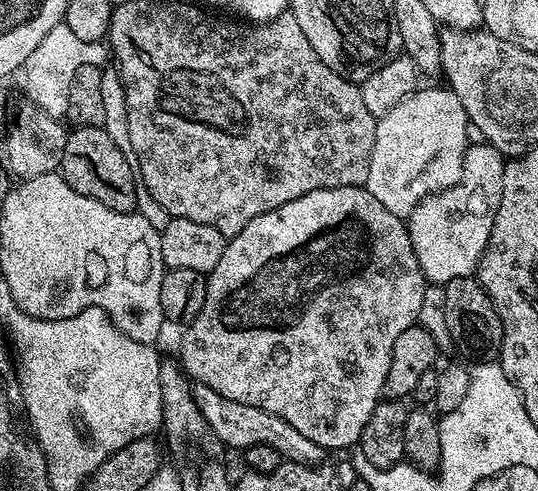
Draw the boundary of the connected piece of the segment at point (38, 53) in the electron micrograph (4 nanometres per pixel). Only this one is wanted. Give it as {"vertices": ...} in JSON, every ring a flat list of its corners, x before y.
{"vertices":[[65,25,52,28,40,44,28,56,24,67,26,74,25,97,40,108,40,112,48,112,48,116,59,120,65,119,68,112,68,96,72,92,72,76,76,76,76,68,83,64,94,64,105,67,108,62,108,50,102,42,84,43]]}

